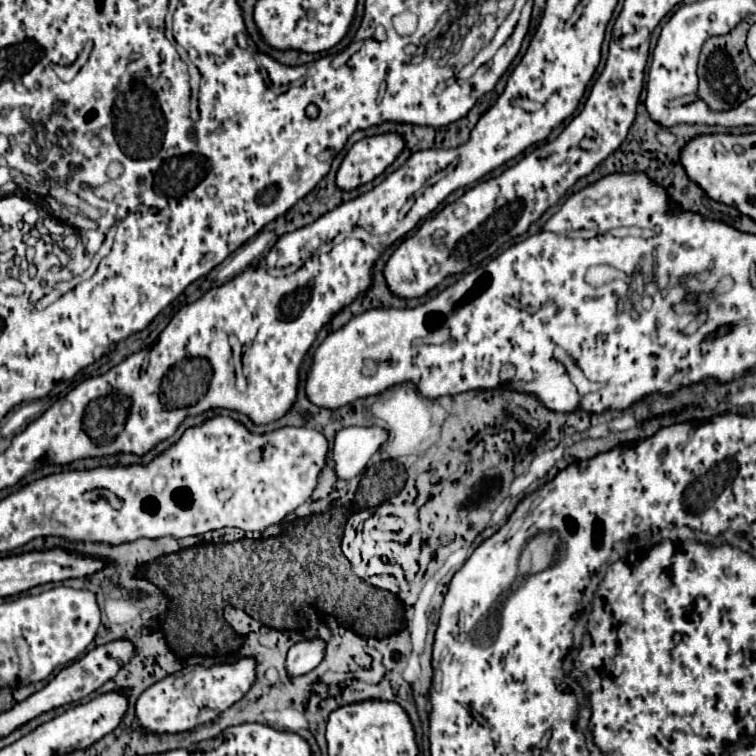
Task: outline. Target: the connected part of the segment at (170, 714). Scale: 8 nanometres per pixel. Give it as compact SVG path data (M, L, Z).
M239 657L233 663L217 663L211 667L187 665L177 673L153 683L137 699L137 719L151 733L183 733L207 721L213 721L221 711L241 701L255 683L257 661L253 657Z

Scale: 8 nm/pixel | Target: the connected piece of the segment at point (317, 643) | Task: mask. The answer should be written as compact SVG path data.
M319 637L301 639L287 653L287 673L297 677L315 669L325 657L325 641Z

